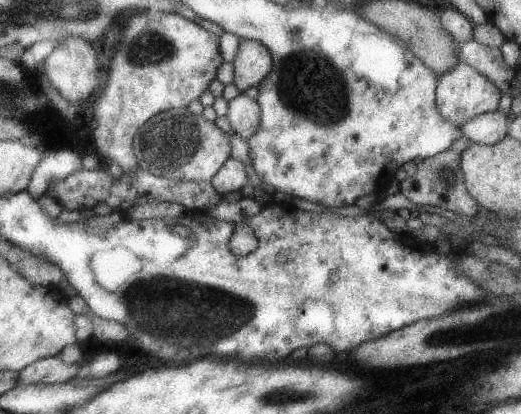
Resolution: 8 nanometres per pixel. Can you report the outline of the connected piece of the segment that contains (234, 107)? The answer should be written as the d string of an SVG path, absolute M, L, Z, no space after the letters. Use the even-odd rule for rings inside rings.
M239 93L227 102L226 119L230 129L240 138L248 139L259 126L259 107L254 99Z

